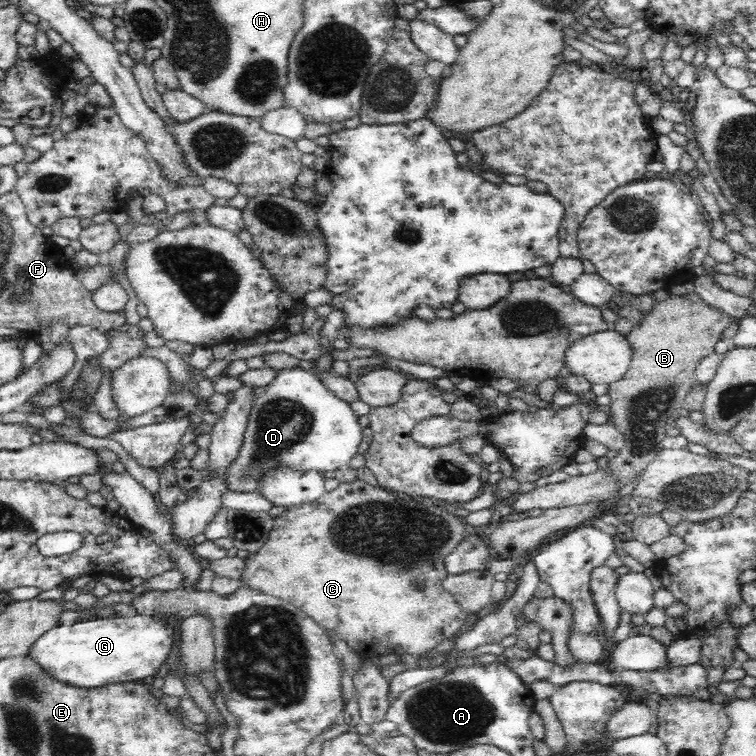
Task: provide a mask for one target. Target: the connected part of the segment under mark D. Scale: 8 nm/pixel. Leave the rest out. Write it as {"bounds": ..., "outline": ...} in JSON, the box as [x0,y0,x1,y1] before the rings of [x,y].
{"bounds":[227,366,363,492],"outline":[[[294,366],[278,371],[272,384],[258,395],[250,409],[250,416],[244,431],[244,442],[236,462],[227,470],[227,490],[252,492],[256,491],[257,479],[274,466],[292,466],[299,470],[316,470],[321,474],[327,470],[338,470],[346,467],[358,453],[362,442],[363,427],[358,423],[358,416],[352,411],[350,403],[334,395],[312,373]]]}

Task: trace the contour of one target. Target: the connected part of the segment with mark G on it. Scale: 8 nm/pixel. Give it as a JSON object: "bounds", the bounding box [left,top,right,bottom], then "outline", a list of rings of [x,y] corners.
{"bounds":[28,614,175,689],"outline":[[[137,614],[130,617],[116,615],[106,619],[89,616],[69,626],[58,624],[33,642],[28,656],[57,681],[81,689],[93,689],[112,683],[142,681],[143,678],[156,675],[156,670],[168,658],[172,645],[175,644],[173,629],[161,617]]]}

